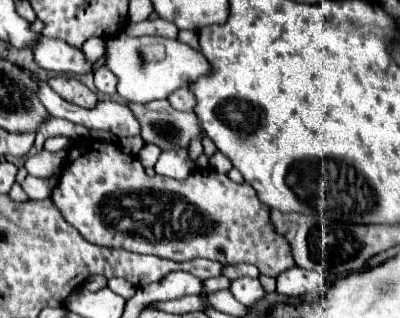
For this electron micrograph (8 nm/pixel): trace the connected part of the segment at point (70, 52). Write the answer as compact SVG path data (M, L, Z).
M39 39L33 47L33 61L47 71L61 73L61 75L77 75L91 71L91 63L85 61L85 55L81 49L69 47L67 43L61 43L57 39Z

